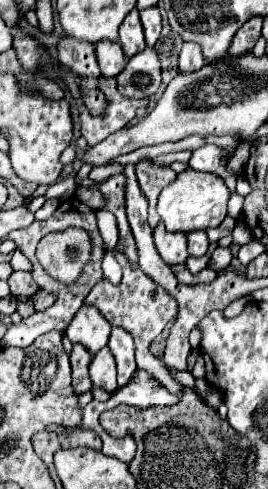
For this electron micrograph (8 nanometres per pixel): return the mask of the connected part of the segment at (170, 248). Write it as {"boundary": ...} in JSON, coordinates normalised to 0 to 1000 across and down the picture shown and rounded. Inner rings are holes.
{"boundary":[[[593,456],[571,468],[571,481],[578,481],[578,505],[586,505],[601,530],[623,542],[690,538],[690,530],[705,526],[698,521],[698,485],[690,485],[690,476],[631,476],[616,468],[616,460]]]}

